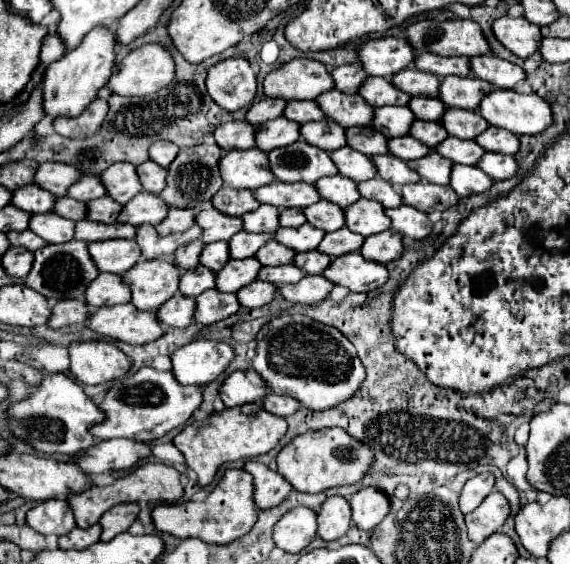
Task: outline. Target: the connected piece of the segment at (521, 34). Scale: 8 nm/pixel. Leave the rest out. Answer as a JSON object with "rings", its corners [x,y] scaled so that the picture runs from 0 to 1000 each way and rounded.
{"rings":[[[877,30],[867,37],[867,62],[874,73],[895,87],[902,98],[923,105],[944,90],[944,80],[951,76],[951,59],[944,44],[933,44],[919,30],[898,34],[898,30]]]}

